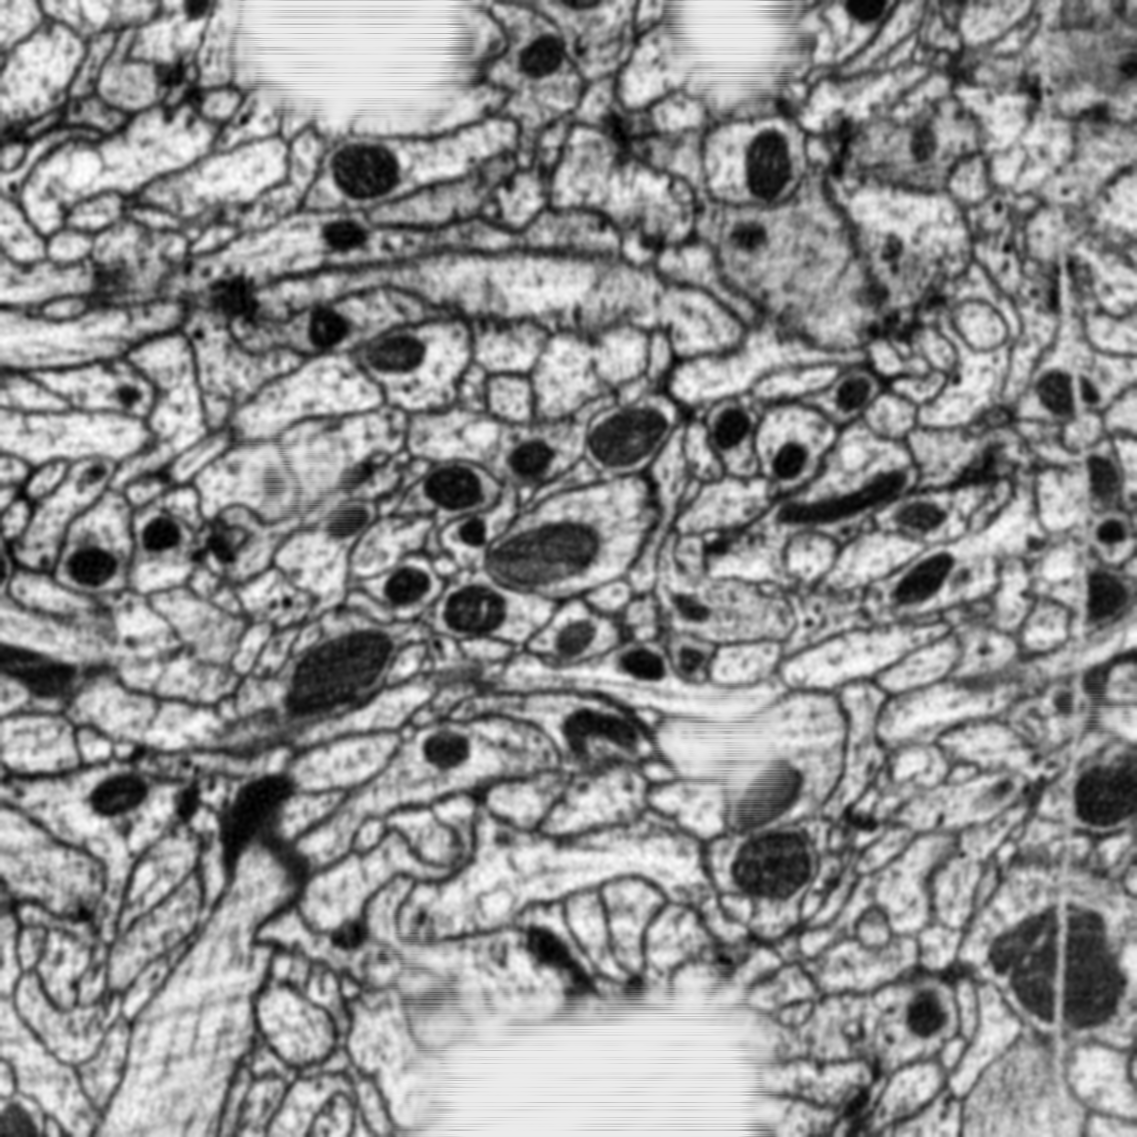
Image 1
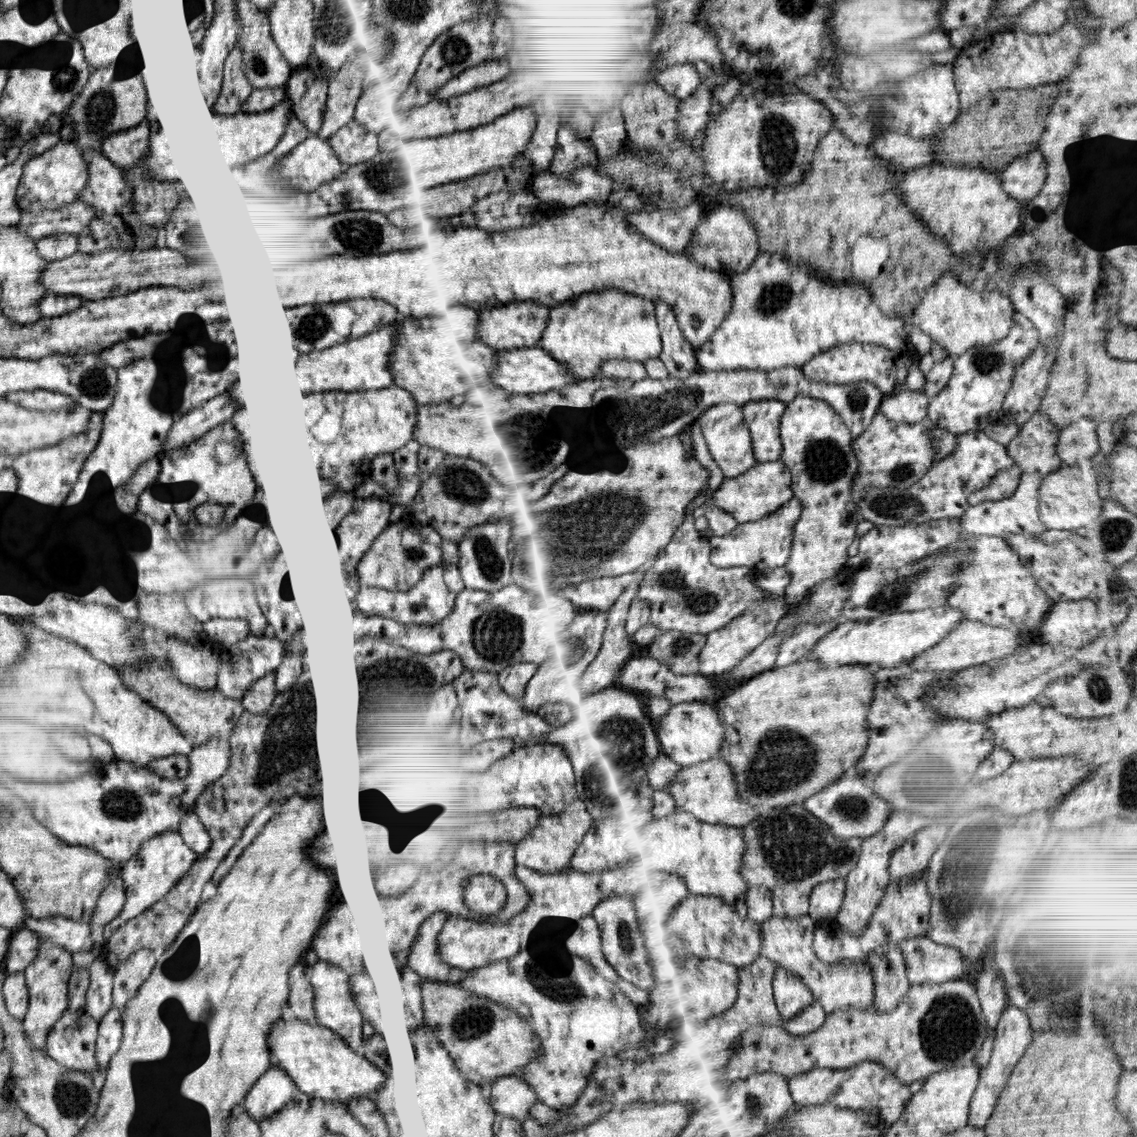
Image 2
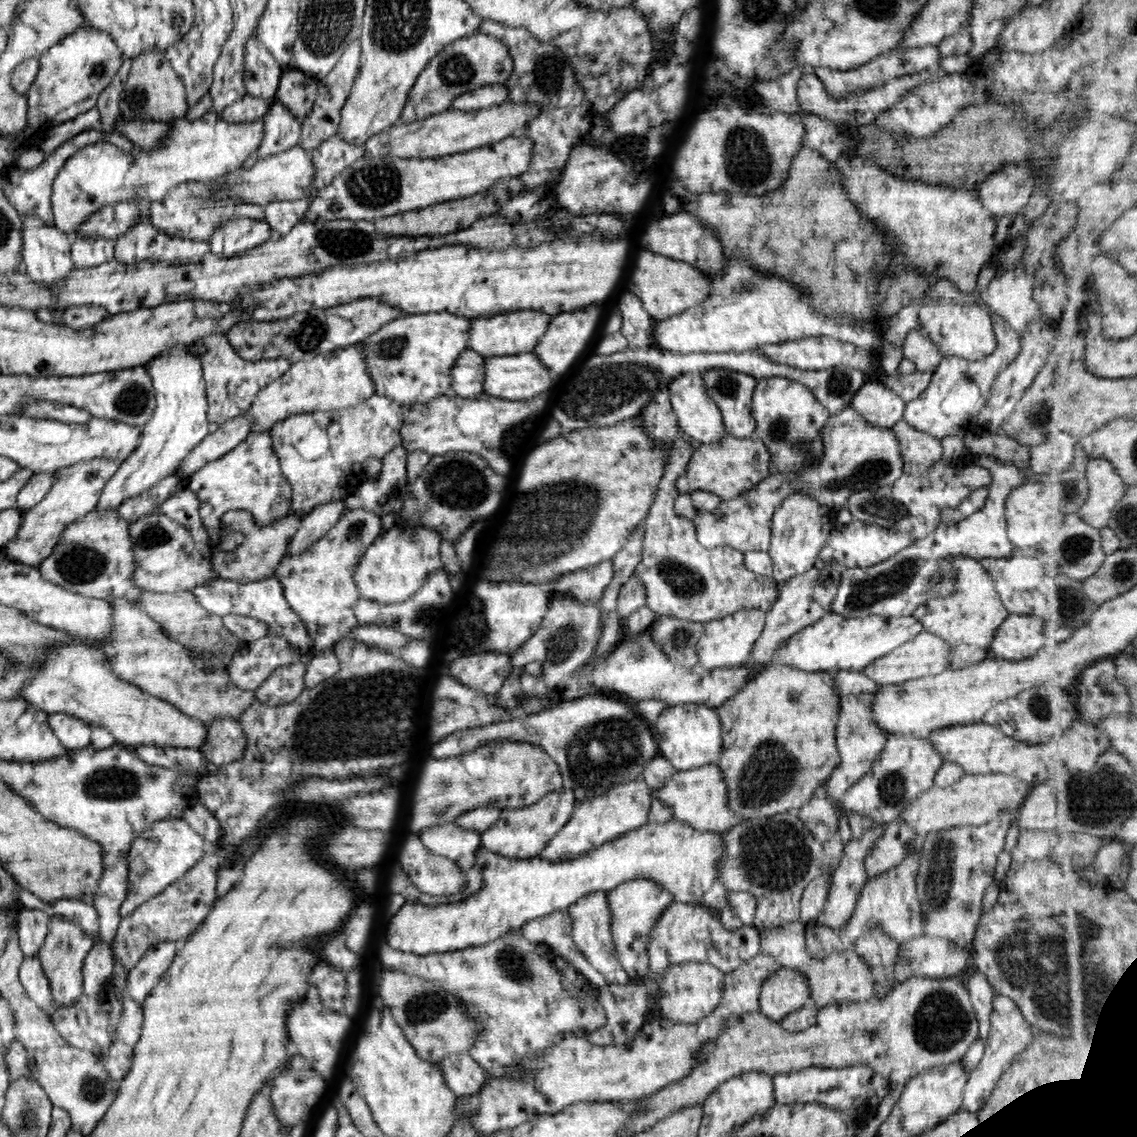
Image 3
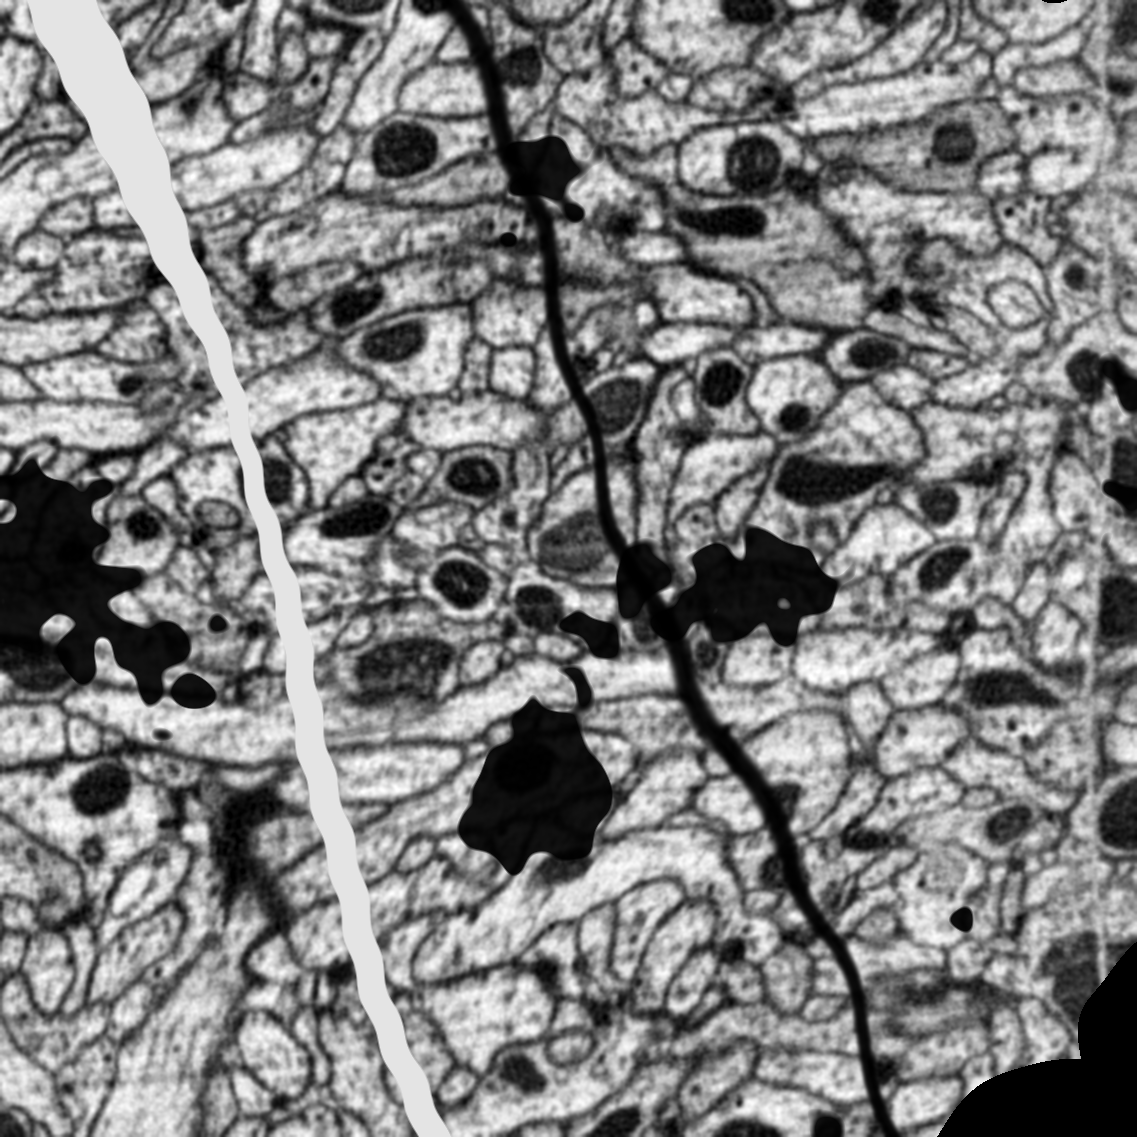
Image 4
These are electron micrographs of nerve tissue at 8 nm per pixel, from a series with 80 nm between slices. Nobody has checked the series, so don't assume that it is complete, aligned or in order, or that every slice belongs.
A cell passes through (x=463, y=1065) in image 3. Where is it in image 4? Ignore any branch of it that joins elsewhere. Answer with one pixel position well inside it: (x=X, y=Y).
(x=457, y=1087)

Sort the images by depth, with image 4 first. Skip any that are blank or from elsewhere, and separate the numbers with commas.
4, 1, 3, 2

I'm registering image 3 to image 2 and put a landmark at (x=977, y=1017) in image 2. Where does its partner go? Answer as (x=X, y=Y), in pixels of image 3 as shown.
(x=968, y=1011)

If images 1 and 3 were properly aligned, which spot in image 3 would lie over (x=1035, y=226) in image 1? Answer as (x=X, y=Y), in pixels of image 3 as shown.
(x=1059, y=239)

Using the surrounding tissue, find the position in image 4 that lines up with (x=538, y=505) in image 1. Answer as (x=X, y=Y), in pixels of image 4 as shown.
(x=564, y=482)

